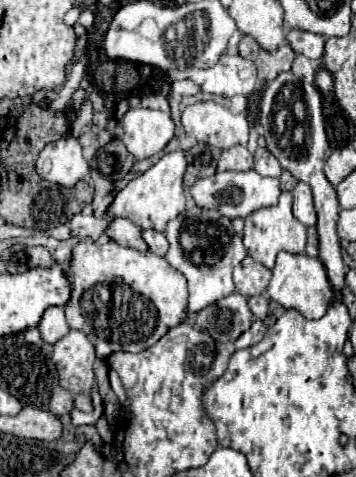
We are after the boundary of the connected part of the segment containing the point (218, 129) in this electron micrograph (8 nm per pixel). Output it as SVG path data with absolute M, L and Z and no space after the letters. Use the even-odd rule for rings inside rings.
M196 102L184 108L182 112L182 126L186 134L194 136L198 142L214 146L214 148L230 148L230 146L246 146L248 142L248 120L242 114L232 114L228 108L216 104L216 102Z

